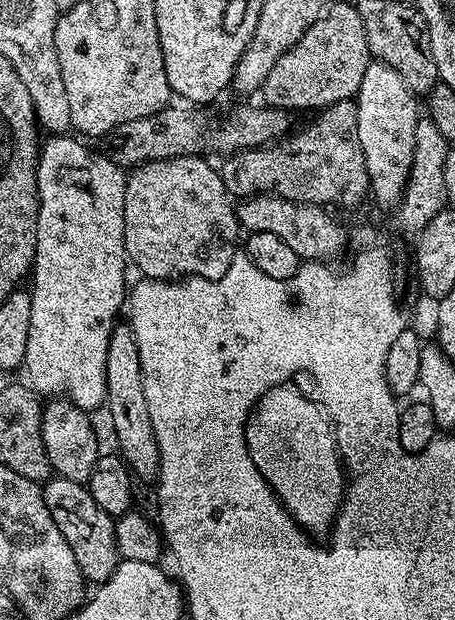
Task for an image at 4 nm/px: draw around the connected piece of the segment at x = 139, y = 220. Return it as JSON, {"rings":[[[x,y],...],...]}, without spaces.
{"rings":[[[196,154],[179,155],[177,158],[159,159],[157,161],[144,162],[128,175],[126,184],[125,200],[125,252],[128,261],[134,266],[137,265],[140,272],[146,278],[164,278],[166,280],[177,280],[182,276],[192,276],[195,278],[213,278],[224,274],[225,270],[233,262],[233,258],[239,253],[239,238],[237,242],[237,211],[234,199],[231,197],[228,188],[223,184],[220,169],[216,165],[204,162],[203,157]]]}

